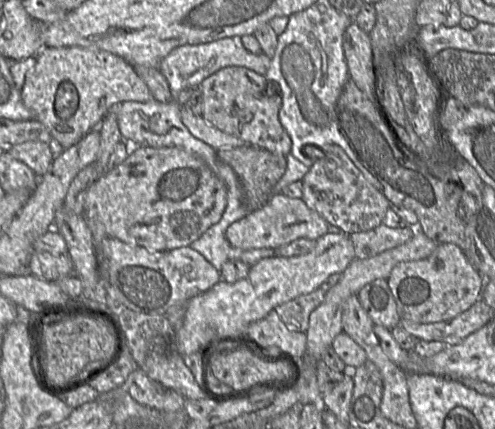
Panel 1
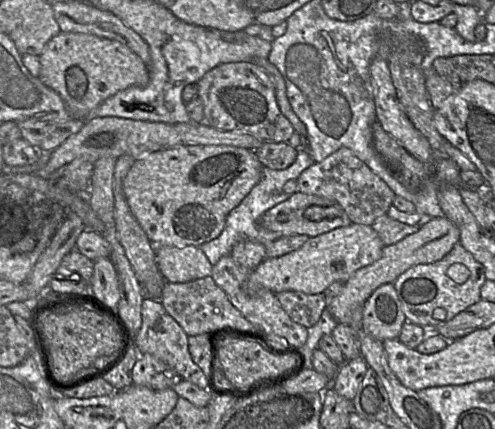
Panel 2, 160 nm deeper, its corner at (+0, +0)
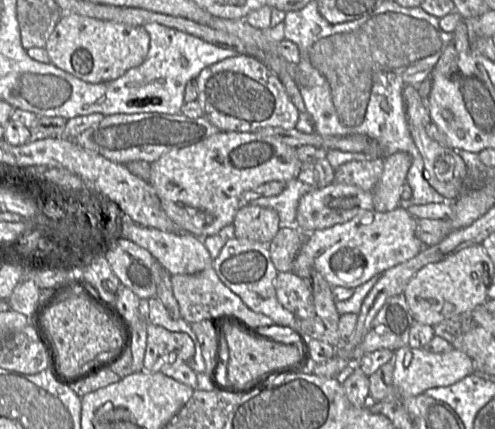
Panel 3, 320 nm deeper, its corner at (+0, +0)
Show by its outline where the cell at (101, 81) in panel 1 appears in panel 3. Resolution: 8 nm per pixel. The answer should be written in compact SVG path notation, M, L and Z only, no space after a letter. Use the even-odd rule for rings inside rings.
M63 13L44 48L50 63L85 82L95 84L115 80L129 69L141 65L147 56L149 43L149 34L143 26Z

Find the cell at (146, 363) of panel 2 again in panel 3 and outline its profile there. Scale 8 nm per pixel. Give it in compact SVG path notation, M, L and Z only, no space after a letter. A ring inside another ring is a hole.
M148 324L143 370L159 372L165 364L187 362L194 355L194 342L184 332L171 332Z

